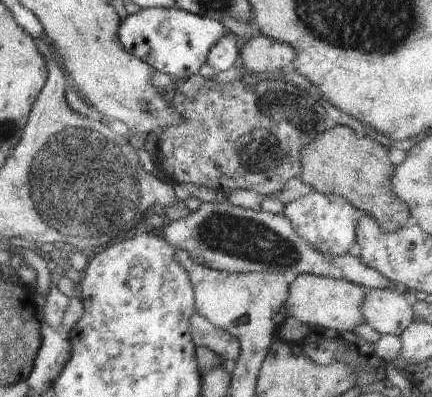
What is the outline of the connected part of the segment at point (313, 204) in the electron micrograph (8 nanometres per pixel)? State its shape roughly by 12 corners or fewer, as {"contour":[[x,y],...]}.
{"contour":[[312,191],[282,215],[310,247],[336,257],[356,251],[354,206]]}

